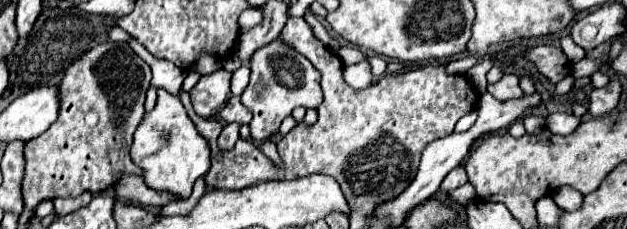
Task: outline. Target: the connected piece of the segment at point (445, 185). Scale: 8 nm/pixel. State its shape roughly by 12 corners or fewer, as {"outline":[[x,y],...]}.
{"outline":[[455,168],[445,176],[439,190],[449,194],[467,182],[465,168]]}

